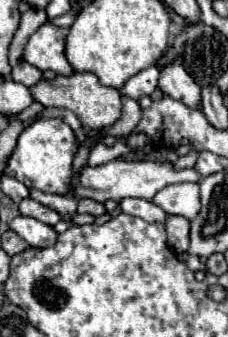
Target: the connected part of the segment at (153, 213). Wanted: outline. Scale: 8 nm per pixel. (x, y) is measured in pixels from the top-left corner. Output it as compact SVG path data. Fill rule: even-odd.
M124 198L122 212L130 214L130 216L138 216L146 222L158 222L158 224L164 224L166 216L168 216L168 214L164 214L164 210L160 210L158 206L152 206L152 202L142 200L142 198Z

